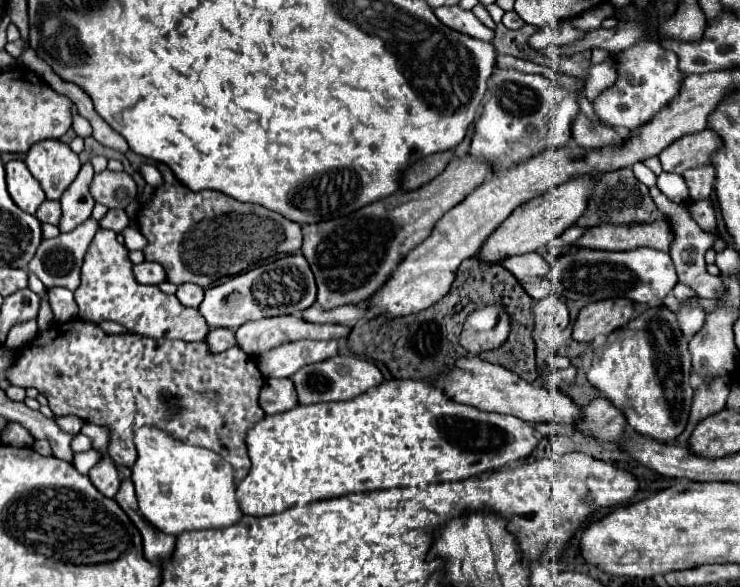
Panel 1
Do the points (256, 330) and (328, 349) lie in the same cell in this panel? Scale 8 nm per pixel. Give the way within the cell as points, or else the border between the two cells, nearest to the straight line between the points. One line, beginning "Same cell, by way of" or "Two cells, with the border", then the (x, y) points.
Two cells, with the border (256, 358), (258, 357), (258, 354), (270, 351), (271, 349), (278, 347), (279, 345), (284, 345), (293, 341), (300, 341), (305, 339), (338, 340)

